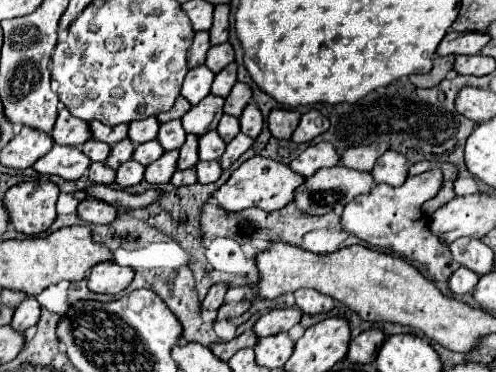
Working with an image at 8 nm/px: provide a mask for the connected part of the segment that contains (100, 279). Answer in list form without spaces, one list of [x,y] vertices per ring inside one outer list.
[[[116,262],[96,264],[88,276],[88,288],[102,294],[118,294],[132,282],[132,278],[134,270],[128,266],[120,266]]]

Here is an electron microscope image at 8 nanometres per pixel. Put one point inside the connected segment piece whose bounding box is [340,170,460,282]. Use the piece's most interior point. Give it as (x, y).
(391, 218)

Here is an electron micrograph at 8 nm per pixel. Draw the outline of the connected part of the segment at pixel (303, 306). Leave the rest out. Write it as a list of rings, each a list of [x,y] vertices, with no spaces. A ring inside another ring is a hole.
[[[304,288],[304,290],[296,290],[294,296],[296,296],[296,306],[308,316],[324,314],[324,312],[330,312],[334,308],[334,300],[330,296],[320,294],[318,290]]]

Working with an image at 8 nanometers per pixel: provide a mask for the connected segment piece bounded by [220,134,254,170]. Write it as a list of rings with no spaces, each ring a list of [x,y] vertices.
[[[238,134],[232,142],[228,142],[228,146],[226,146],[226,152],[222,154],[222,158],[220,158],[220,164],[222,164],[222,168],[226,170],[226,168],[230,168],[250,146],[254,144],[254,140],[250,138],[250,136],[246,136],[246,134]]]

